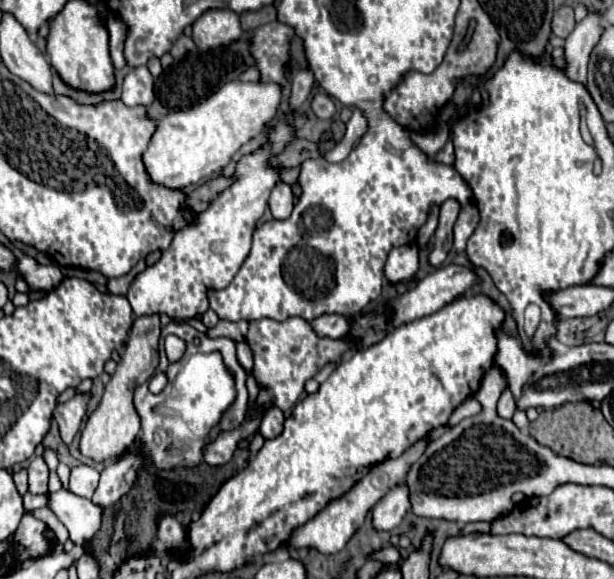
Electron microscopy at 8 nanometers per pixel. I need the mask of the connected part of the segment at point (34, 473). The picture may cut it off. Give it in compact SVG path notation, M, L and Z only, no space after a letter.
M40 454L28 466L28 484L32 494L44 494L48 490L48 466Z

